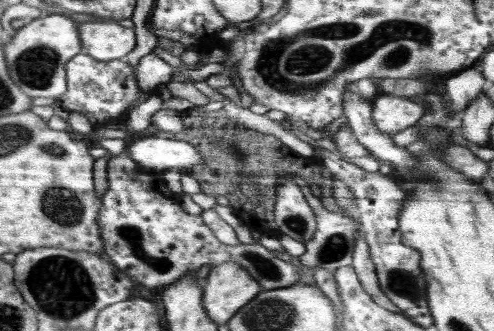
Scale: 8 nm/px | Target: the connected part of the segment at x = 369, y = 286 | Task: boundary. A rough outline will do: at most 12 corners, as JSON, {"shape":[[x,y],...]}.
{"shape":[[361,226],[355,235],[351,266],[372,301],[399,311],[380,289]]}

